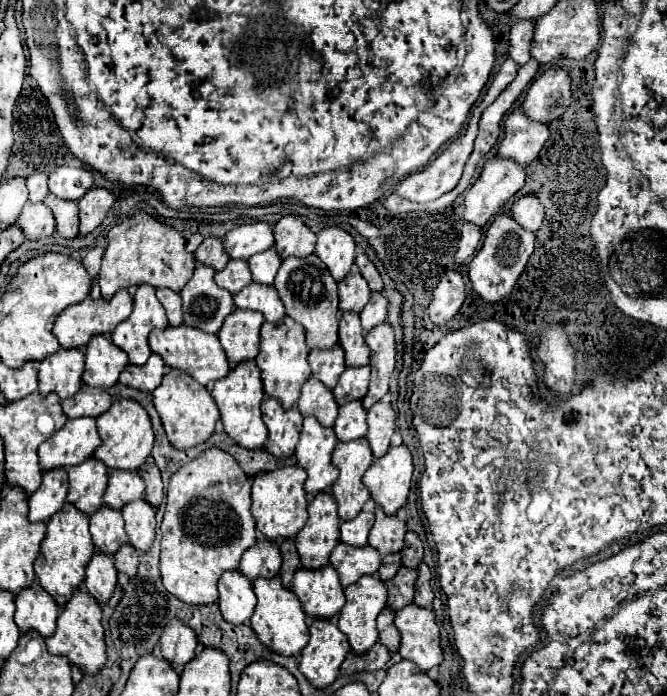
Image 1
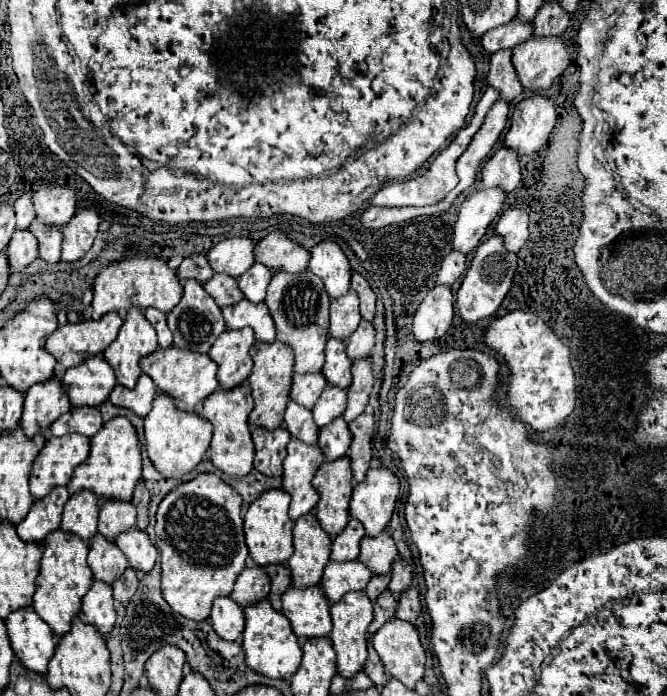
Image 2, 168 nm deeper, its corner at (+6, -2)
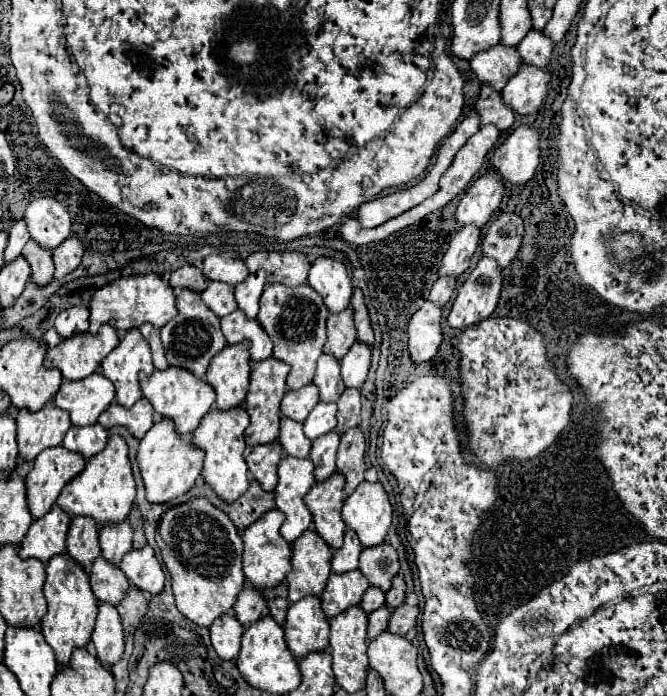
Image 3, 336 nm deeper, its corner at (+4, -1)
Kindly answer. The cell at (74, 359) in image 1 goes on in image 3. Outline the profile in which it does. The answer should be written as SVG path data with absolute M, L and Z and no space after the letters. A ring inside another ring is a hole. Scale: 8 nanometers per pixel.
M52 401L44 405L38 413L28 413L20 409L16 415L18 421L18 457L22 461L34 461L34 457L54 445L60 445L66 431L70 429L68 413L56 409Z

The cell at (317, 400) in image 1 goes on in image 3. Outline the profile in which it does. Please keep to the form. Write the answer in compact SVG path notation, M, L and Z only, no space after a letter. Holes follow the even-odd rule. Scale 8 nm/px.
M282 417L280 421L280 437L278 437L282 449L286 455L294 457L308 457L312 441L304 437L304 425L298 421L292 421L288 417Z

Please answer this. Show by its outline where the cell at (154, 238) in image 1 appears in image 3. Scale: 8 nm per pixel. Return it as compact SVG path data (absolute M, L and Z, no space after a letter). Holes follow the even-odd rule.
M156 273L148 275L130 275L120 277L100 289L92 295L90 301L90 333L96 333L100 325L110 323L116 329L132 329L140 327L142 323L152 323L158 329L164 327L170 319L176 317L176 295L174 289Z

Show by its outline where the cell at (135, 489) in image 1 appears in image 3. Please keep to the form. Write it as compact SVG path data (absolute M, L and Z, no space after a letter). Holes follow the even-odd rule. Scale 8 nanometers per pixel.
M128 519L120 525L108 525L108 529L100 529L102 557L118 565L122 555L132 549L132 533L134 529Z

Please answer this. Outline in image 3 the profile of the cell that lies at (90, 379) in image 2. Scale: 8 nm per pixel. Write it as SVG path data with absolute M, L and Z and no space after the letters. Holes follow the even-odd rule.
M92 373L84 381L62 381L54 403L70 413L74 425L92 425L98 421L100 413L108 409L114 401L112 381L102 373Z

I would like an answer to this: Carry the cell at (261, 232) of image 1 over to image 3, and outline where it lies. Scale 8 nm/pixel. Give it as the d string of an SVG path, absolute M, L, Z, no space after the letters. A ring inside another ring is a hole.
M224 251L224 253L212 253L204 259L204 275L214 281L224 281L230 285L238 285L244 281L250 273L244 265L244 259L236 251Z

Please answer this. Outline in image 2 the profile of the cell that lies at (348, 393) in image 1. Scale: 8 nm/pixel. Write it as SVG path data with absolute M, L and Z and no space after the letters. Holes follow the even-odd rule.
M326 386L322 396L312 408L312 418L318 428L330 424L334 418L342 416L346 408L346 390L334 390L334 386Z

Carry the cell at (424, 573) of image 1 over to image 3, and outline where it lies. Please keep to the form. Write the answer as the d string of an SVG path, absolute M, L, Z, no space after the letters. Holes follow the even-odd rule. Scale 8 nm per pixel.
M402 603L400 607L396 607L392 611L392 617L390 617L390 623L388 623L388 631L398 633L398 635L406 635L410 629L416 627L418 613L420 613L418 605Z

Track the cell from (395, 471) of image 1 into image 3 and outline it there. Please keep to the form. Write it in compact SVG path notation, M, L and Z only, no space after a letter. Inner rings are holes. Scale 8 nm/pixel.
M360 483L342 505L346 527L354 529L364 547L380 545L392 523L392 505L380 483Z

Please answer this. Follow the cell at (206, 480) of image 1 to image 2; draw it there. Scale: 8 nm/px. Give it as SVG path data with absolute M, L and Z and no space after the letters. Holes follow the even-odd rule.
M198 474L194 480L180 484L158 506L156 512L156 548L162 558L162 594L180 616L200 622L210 616L214 598L228 596L238 574L246 568L246 544L242 538L242 502L228 484L216 474Z

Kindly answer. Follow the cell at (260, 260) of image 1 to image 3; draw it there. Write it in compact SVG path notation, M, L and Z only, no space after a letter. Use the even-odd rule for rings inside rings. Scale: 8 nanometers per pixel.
M264 271L250 273L240 285L234 287L236 303L238 303L238 307L248 317L256 317L256 313L258 313L258 301L260 301L260 295L262 295L264 287L266 287L266 275L264 275Z

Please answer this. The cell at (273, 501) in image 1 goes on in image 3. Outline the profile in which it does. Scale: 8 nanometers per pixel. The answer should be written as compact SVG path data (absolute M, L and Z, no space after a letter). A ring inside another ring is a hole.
M272 509L272 513L264 513L264 517L260 517L260 521L252 523L244 531L244 537L242 537L242 541L244 541L244 575L252 581L252 585L256 589L274 587L274 585L282 583L286 573L290 571L292 549L290 549L288 541L284 541L284 537L280 537L282 523L284 523L284 513L280 513L280 509Z

